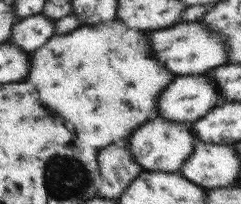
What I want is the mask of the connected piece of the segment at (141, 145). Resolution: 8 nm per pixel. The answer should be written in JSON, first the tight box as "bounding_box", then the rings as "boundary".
{"bounding_box":[125,118,196,172],"boundary":[[[163,118],[151,119],[150,122],[143,124],[138,130],[129,134],[125,144],[130,147],[135,161],[149,171],[171,171],[179,172],[183,162],[195,151],[196,137],[190,122],[170,122]]]}

